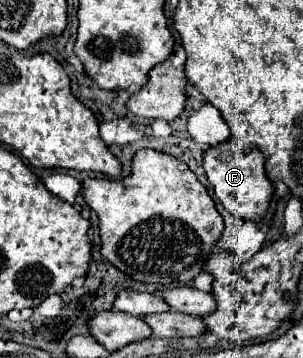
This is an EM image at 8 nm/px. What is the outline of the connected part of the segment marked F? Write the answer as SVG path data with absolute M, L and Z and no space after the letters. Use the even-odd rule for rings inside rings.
M226 140L224 144L212 146L204 154L204 170L214 186L216 198L224 204L224 208L238 220L250 220L250 222L260 222L268 210L270 210L270 200L274 196L274 186L266 178L264 172L264 156L258 150L252 150L250 154L242 154L238 144L232 144Z

